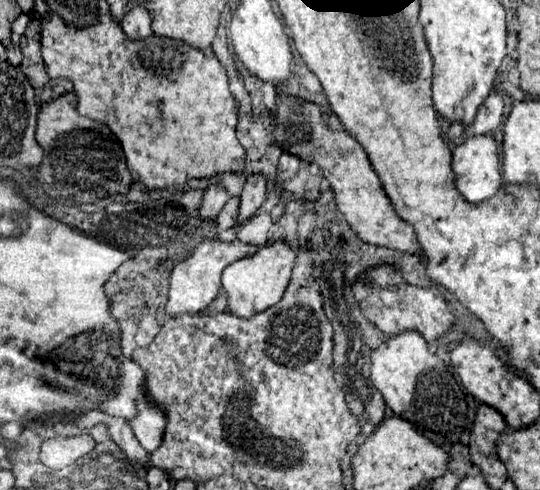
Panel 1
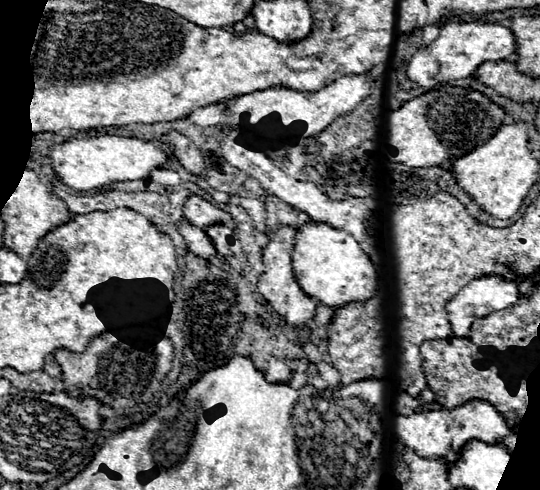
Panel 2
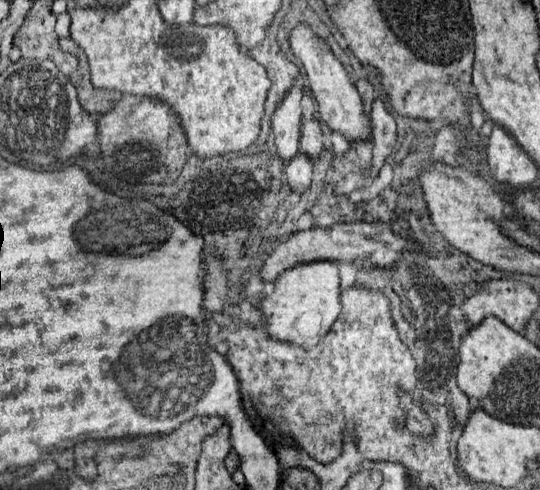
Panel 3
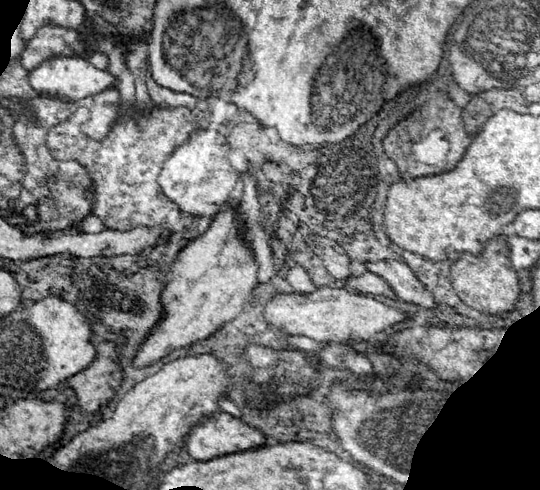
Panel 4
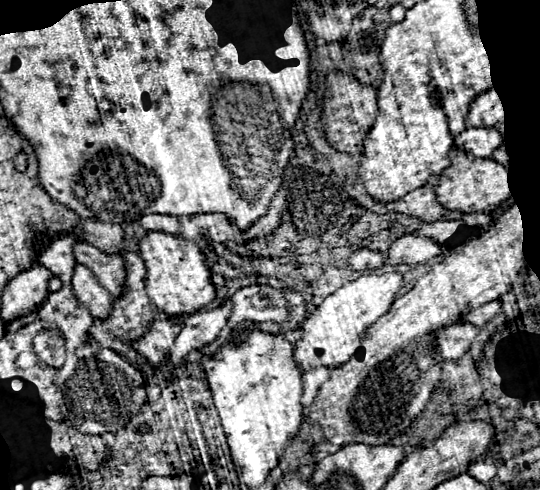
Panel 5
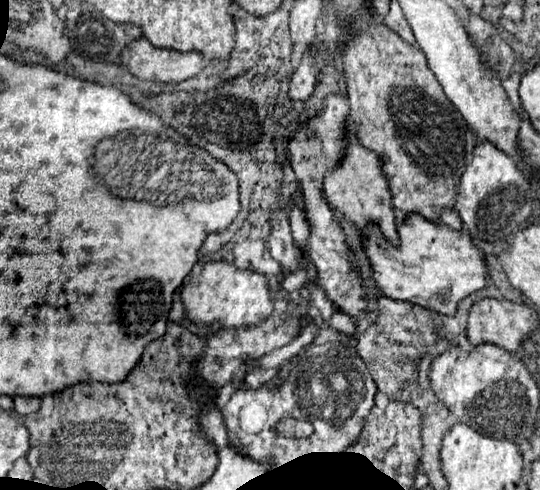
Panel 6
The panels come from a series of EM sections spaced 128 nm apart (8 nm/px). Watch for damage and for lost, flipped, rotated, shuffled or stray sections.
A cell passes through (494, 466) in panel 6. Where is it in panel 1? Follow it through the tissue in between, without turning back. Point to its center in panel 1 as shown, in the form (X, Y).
(397, 459)

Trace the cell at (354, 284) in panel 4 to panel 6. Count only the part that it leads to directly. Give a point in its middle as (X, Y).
(304, 12)

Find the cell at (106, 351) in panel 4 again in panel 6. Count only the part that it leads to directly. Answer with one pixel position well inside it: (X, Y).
(492, 322)

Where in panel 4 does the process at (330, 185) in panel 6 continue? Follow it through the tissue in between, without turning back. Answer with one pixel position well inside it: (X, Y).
(327, 314)

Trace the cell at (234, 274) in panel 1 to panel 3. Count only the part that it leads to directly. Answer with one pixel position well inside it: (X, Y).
(306, 300)

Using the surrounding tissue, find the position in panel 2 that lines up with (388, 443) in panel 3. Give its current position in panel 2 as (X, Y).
(449, 260)

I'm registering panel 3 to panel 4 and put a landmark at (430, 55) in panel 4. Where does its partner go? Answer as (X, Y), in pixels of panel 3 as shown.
(77, 167)

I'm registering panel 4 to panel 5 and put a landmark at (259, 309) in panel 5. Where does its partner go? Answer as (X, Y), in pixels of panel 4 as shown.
(238, 244)

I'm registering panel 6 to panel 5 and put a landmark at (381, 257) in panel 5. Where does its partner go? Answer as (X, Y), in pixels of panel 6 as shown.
(293, 85)

